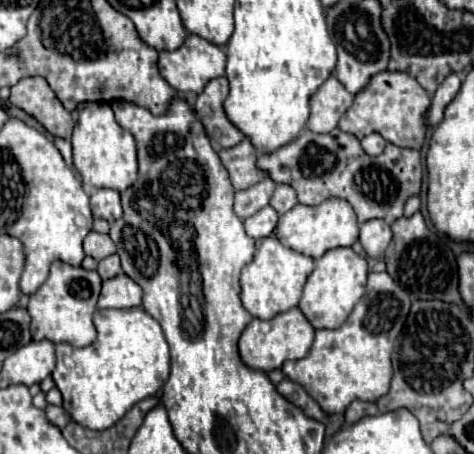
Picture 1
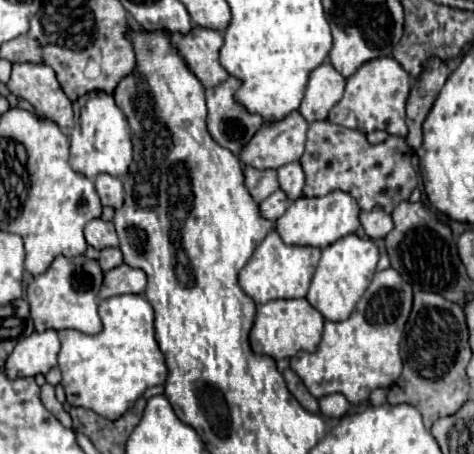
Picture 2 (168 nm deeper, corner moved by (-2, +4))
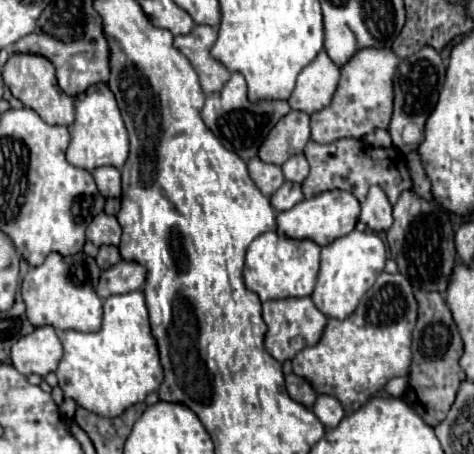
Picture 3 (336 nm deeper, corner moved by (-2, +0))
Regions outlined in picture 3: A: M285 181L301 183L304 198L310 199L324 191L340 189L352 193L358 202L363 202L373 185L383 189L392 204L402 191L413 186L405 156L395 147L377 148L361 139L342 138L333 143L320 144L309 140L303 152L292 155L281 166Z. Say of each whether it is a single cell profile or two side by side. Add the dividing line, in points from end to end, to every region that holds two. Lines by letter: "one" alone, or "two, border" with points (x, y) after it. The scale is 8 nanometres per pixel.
A: two, border (303, 152), (307, 160), (308, 171), (301, 184)

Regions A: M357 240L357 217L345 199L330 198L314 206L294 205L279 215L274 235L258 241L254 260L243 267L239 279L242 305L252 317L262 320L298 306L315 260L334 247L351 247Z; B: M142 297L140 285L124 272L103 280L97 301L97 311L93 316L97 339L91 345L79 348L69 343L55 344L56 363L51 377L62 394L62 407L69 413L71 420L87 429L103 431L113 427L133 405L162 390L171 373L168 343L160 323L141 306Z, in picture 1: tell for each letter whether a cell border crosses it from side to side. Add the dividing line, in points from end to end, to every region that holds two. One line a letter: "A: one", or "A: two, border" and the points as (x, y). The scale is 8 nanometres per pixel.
A: two, border (274, 234), (286, 246), (306, 254), (314, 260)
B: two, border (140, 306), (118, 308), (97, 308)

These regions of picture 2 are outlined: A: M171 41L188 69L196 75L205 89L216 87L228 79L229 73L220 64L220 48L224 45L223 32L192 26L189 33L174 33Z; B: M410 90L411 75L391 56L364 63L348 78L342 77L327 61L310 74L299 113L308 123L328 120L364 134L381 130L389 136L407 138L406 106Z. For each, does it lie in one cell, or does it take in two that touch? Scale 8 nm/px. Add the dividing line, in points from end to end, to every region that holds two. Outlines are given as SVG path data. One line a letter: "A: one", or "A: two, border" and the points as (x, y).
A: one
B: two, border (346, 78), (343, 94), (327, 114), (328, 119)

